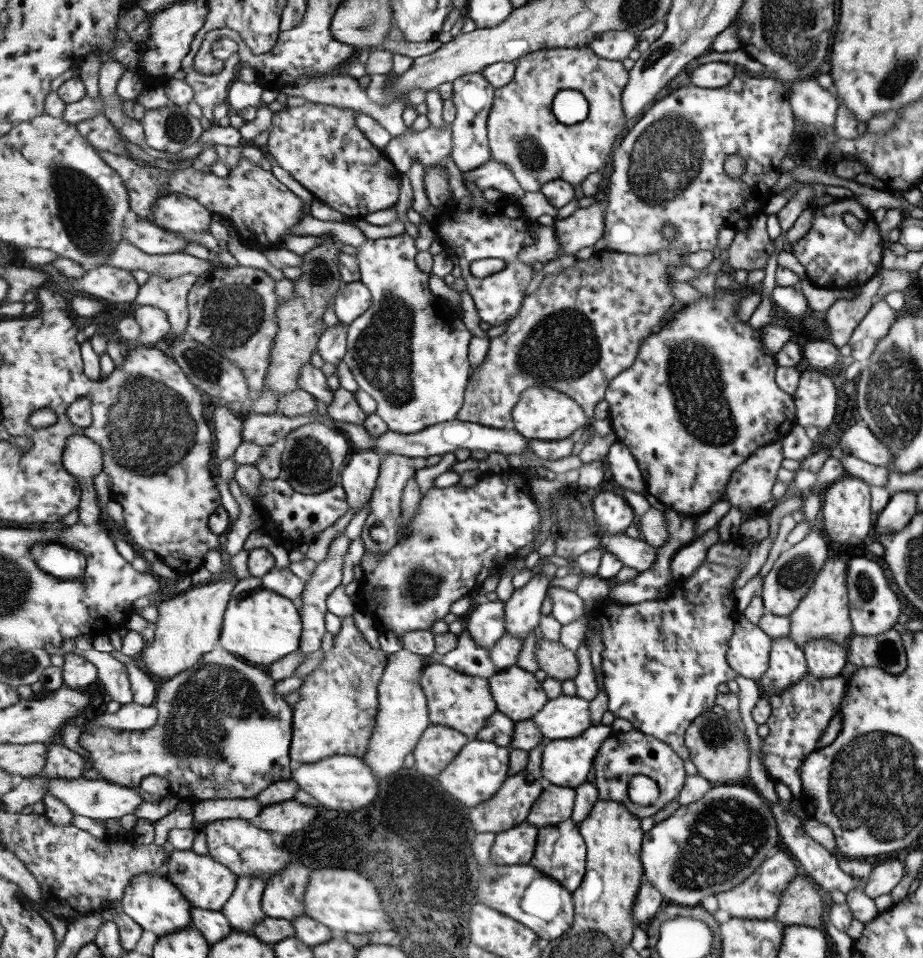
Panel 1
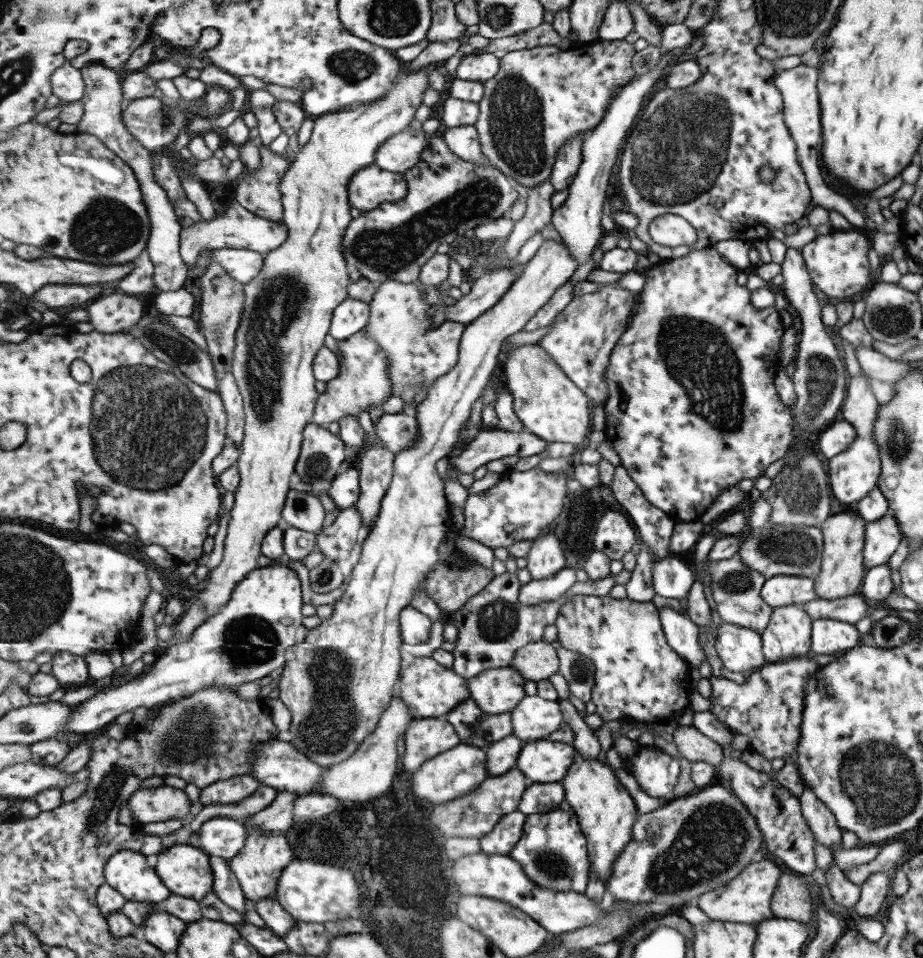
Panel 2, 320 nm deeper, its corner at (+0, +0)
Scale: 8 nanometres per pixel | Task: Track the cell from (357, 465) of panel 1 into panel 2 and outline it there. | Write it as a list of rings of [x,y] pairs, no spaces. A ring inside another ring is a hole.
[[[357,506],[343,509],[331,526],[317,534],[319,550],[326,560],[347,560],[351,558],[353,548],[357,548],[357,542],[362,540],[363,533],[362,516]]]

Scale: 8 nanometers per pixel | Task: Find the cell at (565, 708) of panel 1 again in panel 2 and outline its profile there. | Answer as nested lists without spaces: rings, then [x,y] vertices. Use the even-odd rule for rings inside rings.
[[[528,695],[511,712],[513,735],[525,742],[536,741],[561,728],[563,712],[558,701]]]

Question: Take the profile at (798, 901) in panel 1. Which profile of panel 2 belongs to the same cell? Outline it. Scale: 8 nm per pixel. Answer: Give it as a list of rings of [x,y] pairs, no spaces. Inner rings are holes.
[[[781,874],[779,885],[772,896],[773,916],[806,924],[814,917],[812,899],[802,877]]]

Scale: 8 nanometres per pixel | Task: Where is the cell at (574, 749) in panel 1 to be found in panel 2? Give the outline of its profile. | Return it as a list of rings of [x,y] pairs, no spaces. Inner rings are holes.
[[[547,738],[526,742],[516,766],[531,783],[563,781],[576,760],[571,743],[553,742]]]

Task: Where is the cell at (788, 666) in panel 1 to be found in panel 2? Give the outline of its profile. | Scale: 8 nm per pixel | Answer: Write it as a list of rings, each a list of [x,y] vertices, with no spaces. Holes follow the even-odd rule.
[[[800,605],[772,608],[767,626],[761,631],[767,662],[778,663],[809,655],[811,623],[810,616]]]

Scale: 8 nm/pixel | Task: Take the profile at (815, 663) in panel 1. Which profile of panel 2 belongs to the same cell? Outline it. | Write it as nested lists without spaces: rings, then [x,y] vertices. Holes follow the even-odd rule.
[[[837,619],[812,620],[809,655],[843,652],[859,645],[860,633],[855,625]]]

